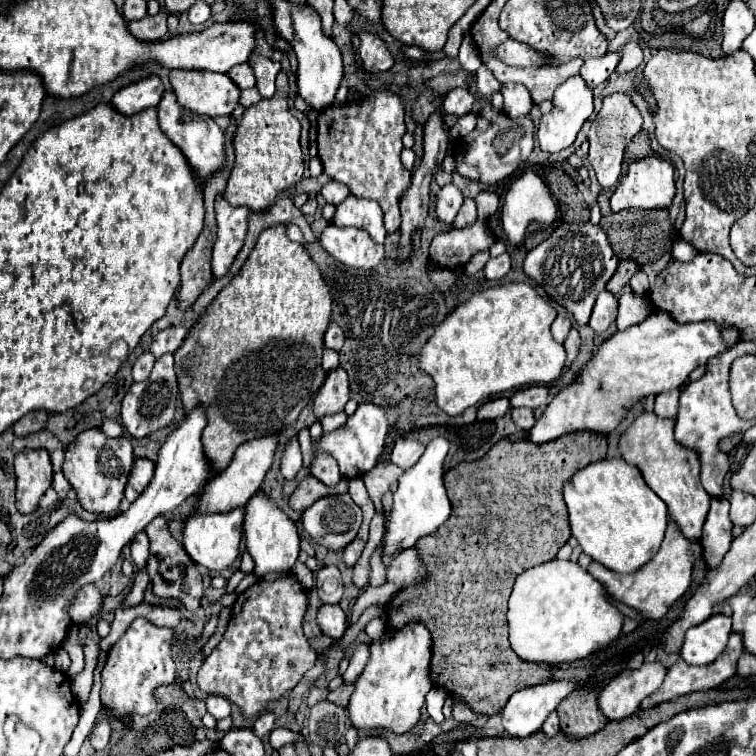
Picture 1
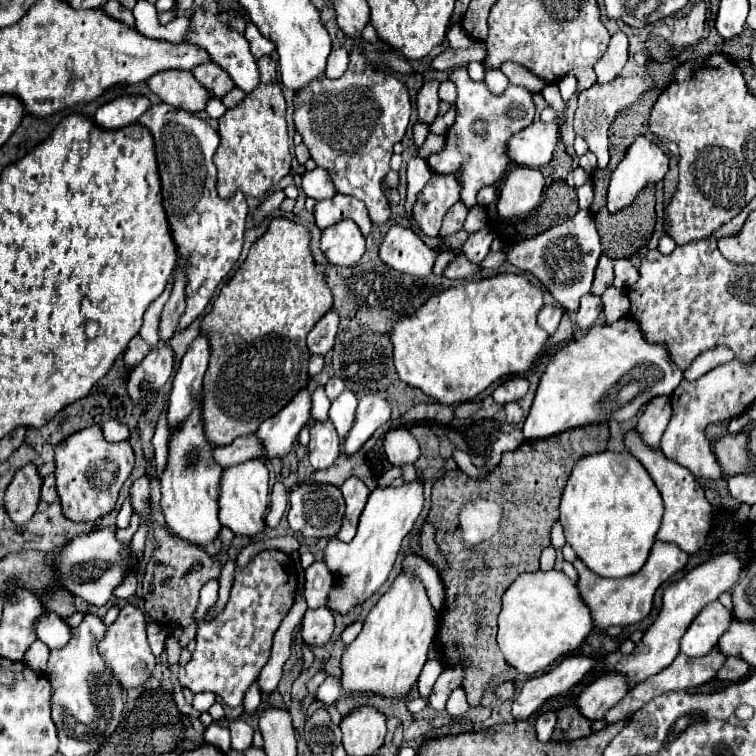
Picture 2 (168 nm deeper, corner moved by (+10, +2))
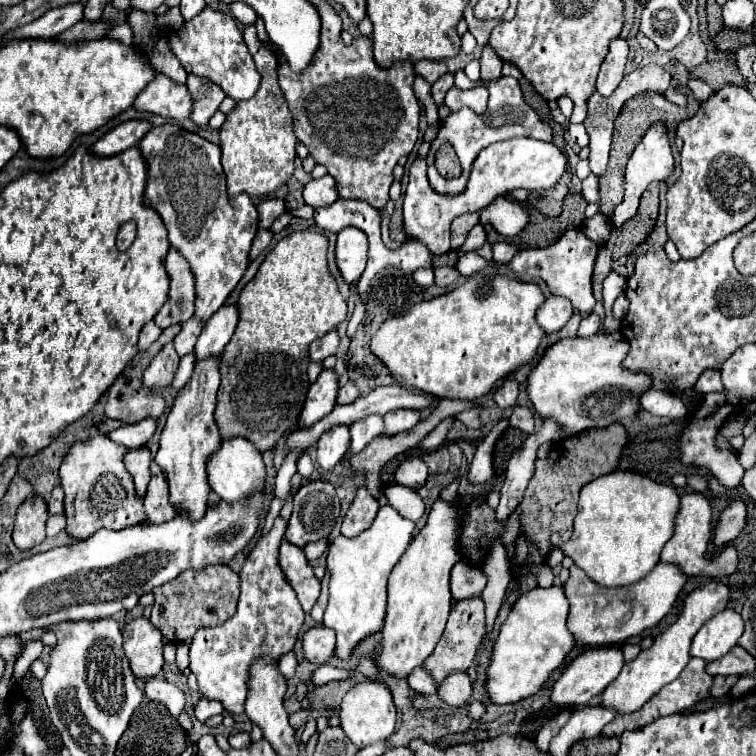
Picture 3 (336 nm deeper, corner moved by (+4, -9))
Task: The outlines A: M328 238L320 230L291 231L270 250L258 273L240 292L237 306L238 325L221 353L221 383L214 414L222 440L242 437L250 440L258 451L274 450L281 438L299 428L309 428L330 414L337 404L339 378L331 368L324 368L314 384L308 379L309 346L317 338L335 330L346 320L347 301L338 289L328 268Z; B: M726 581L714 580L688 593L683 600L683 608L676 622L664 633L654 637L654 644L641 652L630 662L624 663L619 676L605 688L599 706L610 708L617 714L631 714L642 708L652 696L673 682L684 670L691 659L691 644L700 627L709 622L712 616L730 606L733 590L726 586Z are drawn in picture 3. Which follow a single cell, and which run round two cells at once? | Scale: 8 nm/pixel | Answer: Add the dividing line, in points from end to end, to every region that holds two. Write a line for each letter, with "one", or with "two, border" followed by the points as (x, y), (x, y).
A: two, border (311, 384), (298, 417), (297, 423), (299, 425)
B: one

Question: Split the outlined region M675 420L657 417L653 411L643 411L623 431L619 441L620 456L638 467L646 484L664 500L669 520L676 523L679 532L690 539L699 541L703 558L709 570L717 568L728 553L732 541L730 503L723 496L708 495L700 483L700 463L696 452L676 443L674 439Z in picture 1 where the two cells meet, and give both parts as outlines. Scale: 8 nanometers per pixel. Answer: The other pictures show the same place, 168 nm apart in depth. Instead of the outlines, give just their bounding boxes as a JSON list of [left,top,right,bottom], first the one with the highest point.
[[619,411,712,539],[702,496,735,570]]

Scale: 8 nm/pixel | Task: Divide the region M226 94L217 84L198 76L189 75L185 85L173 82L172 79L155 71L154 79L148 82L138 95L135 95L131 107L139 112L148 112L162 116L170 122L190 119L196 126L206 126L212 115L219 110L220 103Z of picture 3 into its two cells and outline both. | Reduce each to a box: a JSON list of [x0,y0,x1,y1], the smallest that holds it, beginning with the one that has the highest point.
[[131,71,191,122],[185,75,226,126]]

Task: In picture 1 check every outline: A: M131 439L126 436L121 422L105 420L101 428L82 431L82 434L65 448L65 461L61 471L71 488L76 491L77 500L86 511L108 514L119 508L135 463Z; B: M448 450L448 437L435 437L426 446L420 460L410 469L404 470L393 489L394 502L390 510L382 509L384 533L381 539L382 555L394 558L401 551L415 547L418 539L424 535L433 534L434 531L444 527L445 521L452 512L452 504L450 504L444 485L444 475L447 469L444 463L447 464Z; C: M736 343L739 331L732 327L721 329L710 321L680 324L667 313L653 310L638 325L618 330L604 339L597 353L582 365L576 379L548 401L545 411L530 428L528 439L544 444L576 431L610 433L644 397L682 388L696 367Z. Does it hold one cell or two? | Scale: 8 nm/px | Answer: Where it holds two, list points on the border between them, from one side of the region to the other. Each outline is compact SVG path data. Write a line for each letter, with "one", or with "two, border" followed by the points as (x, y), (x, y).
A: two, border (101, 427), (101, 430), (107, 436), (119, 437), (125, 435)
B: one
C: one

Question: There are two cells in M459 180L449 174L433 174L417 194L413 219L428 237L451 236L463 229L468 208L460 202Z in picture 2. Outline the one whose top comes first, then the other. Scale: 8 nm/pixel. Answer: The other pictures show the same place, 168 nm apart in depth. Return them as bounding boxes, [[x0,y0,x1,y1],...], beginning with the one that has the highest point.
[[413,174,460,237],[439,200,468,236]]

